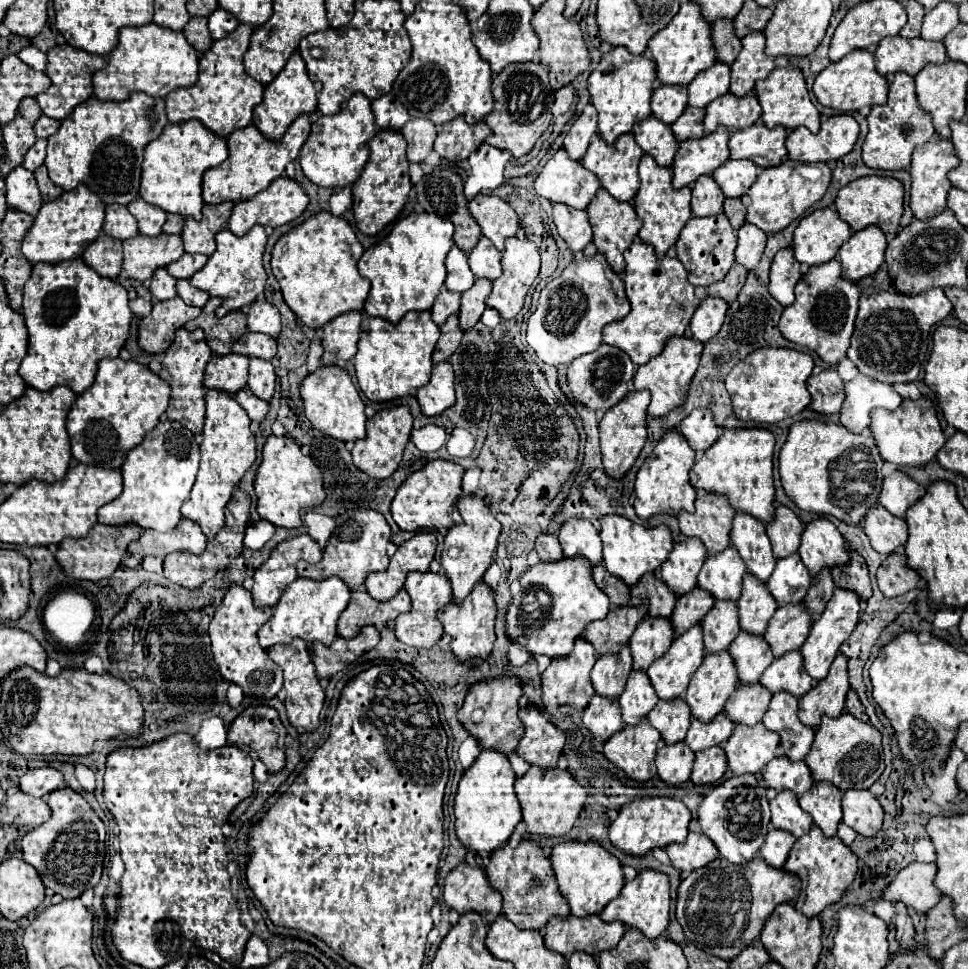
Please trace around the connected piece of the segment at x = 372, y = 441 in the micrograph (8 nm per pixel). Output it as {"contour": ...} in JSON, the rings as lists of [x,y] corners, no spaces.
{"contour":[[[395,405],[395,407],[385,407],[377,411],[369,421],[367,421],[367,437],[361,441],[355,441],[353,447],[353,463],[365,471],[373,479],[387,479],[393,475],[393,471],[399,467],[399,461],[403,457],[403,449],[409,441],[413,429],[413,417],[407,405]]]}

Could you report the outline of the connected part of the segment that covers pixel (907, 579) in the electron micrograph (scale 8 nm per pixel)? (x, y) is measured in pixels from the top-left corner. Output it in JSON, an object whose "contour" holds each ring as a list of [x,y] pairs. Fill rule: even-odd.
{"contour":[[[891,553],[877,569],[877,585],[885,597],[899,597],[915,589],[917,581],[919,573],[915,569],[909,569],[903,553]]]}

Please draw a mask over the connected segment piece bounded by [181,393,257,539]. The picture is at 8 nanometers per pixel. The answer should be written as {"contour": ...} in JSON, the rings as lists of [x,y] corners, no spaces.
{"contour":[[[207,393],[205,395],[207,415],[203,427],[203,443],[201,443],[201,467],[197,473],[197,481],[191,489],[189,499],[181,507],[183,517],[199,523],[203,533],[213,539],[217,531],[221,531],[225,523],[225,505],[239,485],[243,473],[255,461],[255,435],[249,429],[249,417],[241,405],[237,405],[235,397],[225,397],[225,393]]]}

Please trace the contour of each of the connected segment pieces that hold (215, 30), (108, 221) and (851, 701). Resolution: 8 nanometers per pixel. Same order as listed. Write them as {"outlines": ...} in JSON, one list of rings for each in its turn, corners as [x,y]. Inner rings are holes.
{"outlines":[[[[221,7],[209,15],[209,31],[213,39],[227,37],[233,29],[237,29],[237,25],[239,25],[237,17],[233,17],[233,13],[225,13],[225,9]]],[[[107,205],[103,231],[121,241],[139,233],[137,219],[129,213],[129,209],[125,205]]],[[[853,689],[847,693],[847,711],[849,711],[851,715],[855,715],[857,719],[861,719],[861,721],[867,721],[865,707],[863,707],[861,699],[857,697],[857,691],[853,691]]]]}

